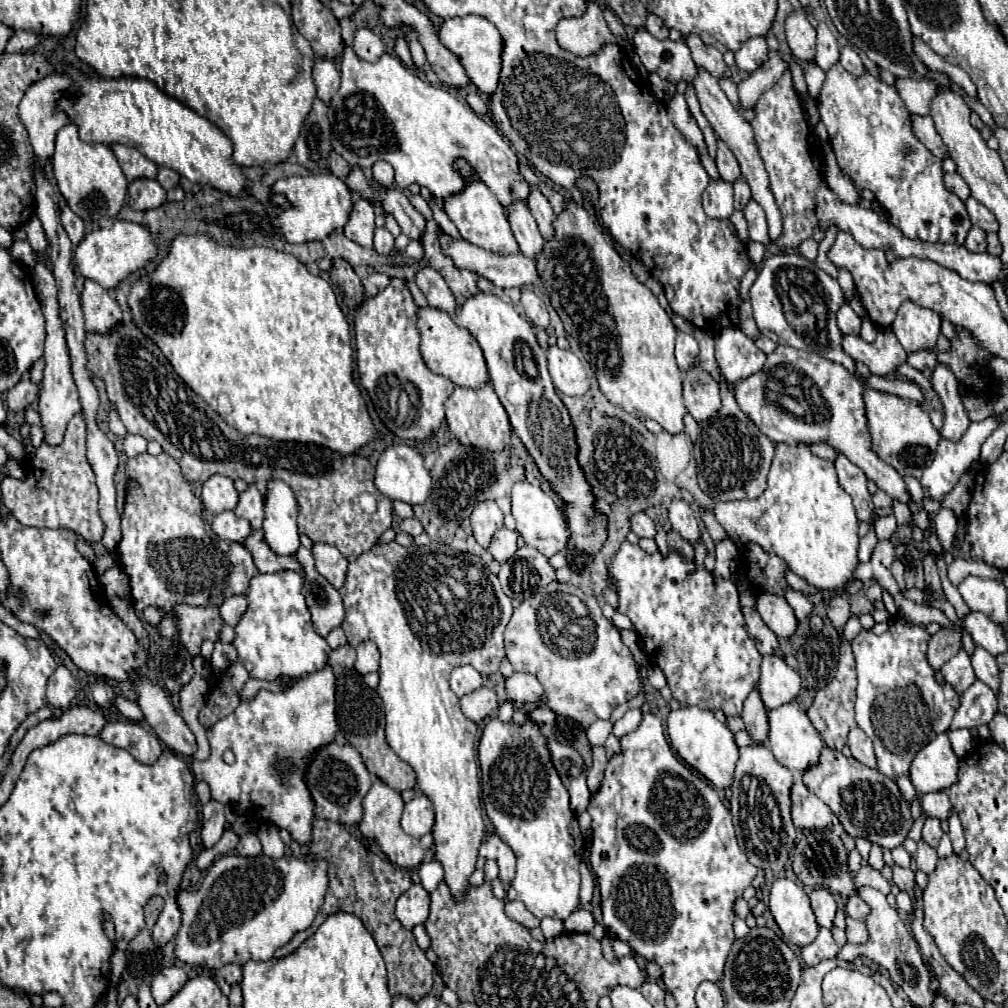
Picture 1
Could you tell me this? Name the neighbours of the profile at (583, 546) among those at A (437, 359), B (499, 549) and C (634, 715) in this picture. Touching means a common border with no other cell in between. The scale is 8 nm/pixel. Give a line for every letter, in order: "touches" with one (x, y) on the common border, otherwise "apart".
A: touches (479, 346)
B: apart
C: apart

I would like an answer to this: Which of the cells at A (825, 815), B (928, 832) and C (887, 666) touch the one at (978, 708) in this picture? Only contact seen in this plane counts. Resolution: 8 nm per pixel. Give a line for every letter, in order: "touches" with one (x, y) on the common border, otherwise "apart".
A: apart
B: apart
C: touches (959, 704)

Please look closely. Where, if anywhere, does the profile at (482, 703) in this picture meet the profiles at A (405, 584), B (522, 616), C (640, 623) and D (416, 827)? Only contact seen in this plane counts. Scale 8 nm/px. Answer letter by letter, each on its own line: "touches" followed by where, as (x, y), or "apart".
A: touches (464, 714)
B: apart
C: apart
D: apart

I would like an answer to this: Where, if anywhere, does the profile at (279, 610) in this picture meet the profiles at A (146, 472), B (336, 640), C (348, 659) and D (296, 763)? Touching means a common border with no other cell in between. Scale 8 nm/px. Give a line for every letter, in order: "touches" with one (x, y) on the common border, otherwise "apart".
A: touches (249, 582)
B: touches (328, 644)
C: touches (327, 657)
D: touches (311, 673)

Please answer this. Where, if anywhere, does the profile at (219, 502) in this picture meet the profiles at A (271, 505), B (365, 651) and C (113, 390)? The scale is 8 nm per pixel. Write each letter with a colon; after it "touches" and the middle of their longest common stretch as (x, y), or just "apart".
A: apart
B: apart
C: touches (219, 474)

